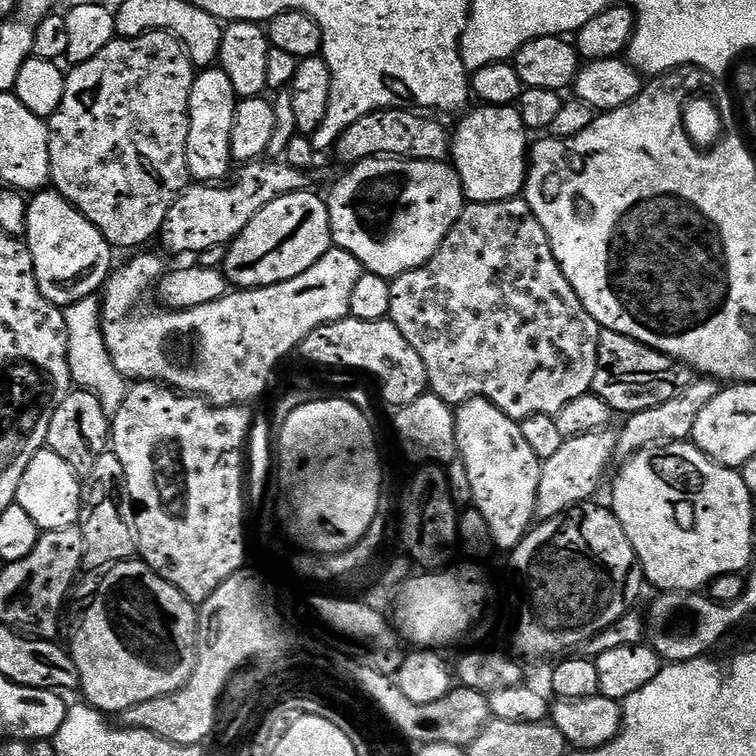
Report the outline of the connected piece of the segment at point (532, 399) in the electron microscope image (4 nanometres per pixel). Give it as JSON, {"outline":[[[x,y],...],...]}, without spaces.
{"outline":[[[522,198],[489,204],[465,203],[458,222],[454,222],[450,234],[446,234],[434,258],[430,258],[430,262],[426,262],[421,268],[410,270],[391,281],[390,310],[387,319],[391,320],[394,326],[398,326],[398,330],[402,330],[402,338],[406,338],[406,342],[410,342],[414,350],[418,350],[418,358],[422,358],[428,371],[428,387],[431,395],[441,396],[446,403],[453,406],[465,404],[467,400],[473,398],[489,400],[495,408],[502,410],[502,414],[519,422],[534,414],[556,416],[562,410],[562,406],[592,391],[594,374],[598,370],[598,346],[602,331],[600,323],[588,313],[586,306],[582,306],[574,286],[570,286],[566,274],[562,274],[554,258],[550,238],[546,238],[546,230],[542,230],[542,222],[534,218],[530,206]]]}

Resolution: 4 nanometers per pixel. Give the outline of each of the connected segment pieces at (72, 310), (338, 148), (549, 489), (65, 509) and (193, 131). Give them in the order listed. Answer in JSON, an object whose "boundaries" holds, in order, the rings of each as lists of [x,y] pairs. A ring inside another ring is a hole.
{"boundaries":[[[[99,295],[87,296],[64,308],[67,330],[66,350],[73,385],[83,391],[95,393],[102,403],[103,412],[111,418],[116,412],[118,403],[118,392],[116,396],[118,373],[105,346],[103,324],[101,322],[102,308],[103,301]]],[[[385,108],[383,112],[371,112],[358,118],[354,126],[350,126],[336,139],[334,153],[336,152],[344,166],[373,158],[447,161],[450,156],[450,132],[432,116],[435,115],[402,108]]],[[[612,430],[570,436],[564,439],[561,448],[550,459],[541,463],[536,499],[536,515],[541,521],[554,518],[576,504],[583,504],[595,497],[592,495],[599,490],[608,472],[608,463],[616,456],[617,439],[617,433]]],[[[45,446],[38,454],[34,454],[34,458],[30,458],[30,466],[26,466],[22,482],[18,482],[15,504],[22,506],[22,510],[26,510],[30,518],[34,518],[41,533],[66,530],[79,525],[83,493],[81,477],[70,470],[70,465],[64,459],[58,458],[58,454]]],[[[218,66],[203,69],[193,79],[190,90],[188,141],[186,158],[191,179],[196,182],[224,182],[234,168],[230,150],[230,130],[234,126],[234,110],[238,97],[230,78]],[[228,171],[229,176],[228,176]],[[228,176],[228,177],[227,177]]]]}

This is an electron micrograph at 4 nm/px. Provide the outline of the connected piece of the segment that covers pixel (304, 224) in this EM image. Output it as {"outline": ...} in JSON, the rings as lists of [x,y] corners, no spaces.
{"outline":[[[312,190],[295,192],[274,198],[274,202],[258,210],[258,214],[246,222],[246,230],[227,245],[222,271],[229,285],[237,289],[265,288],[306,274],[331,247],[330,214],[325,197],[315,196]]]}

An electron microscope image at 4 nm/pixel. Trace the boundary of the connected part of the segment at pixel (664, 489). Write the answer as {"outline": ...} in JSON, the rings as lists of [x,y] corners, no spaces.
{"outline":[[[665,442],[659,446],[649,446],[636,452],[633,456],[623,461],[620,473],[616,476],[616,485],[612,488],[612,501],[610,507],[616,513],[618,522],[622,522],[622,530],[626,530],[626,538],[636,551],[638,567],[643,579],[648,580],[660,592],[700,592],[707,589],[714,578],[722,574],[743,573],[744,567],[752,560],[752,500],[753,493],[746,490],[746,482],[742,482],[739,471],[727,468],[718,462],[714,462],[701,448],[691,442]]]}

